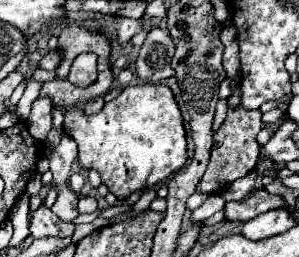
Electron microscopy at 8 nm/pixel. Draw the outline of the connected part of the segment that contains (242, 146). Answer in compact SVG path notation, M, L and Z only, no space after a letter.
M242 105L238 107L228 107L228 113L226 113L226 119L222 121L222 125L214 131L214 145L212 151L210 151L210 163L208 163L208 169L202 177L202 181L198 183L196 191L202 191L202 193L216 193L218 189L222 187L228 187L232 181L248 175L256 163L258 163L258 153L260 153L260 145L256 141L256 135L258 131L262 129L262 121L260 121L262 113L260 109L246 109Z

